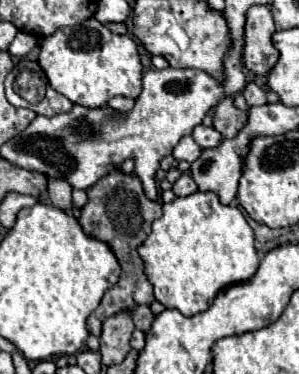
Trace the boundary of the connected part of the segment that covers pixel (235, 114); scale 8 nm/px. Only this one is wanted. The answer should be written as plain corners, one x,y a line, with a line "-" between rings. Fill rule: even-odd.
233,96
221,100
213,110
213,128
223,134
223,138
235,138
247,124
247,112
235,108

